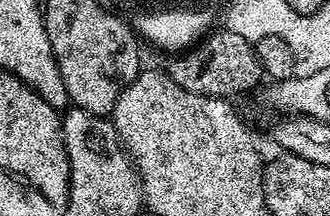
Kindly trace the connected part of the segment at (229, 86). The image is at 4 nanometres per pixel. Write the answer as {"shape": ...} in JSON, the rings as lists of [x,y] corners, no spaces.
{"shape":[[[228,27],[223,31],[210,32],[191,48],[172,56],[165,66],[168,77],[179,87],[193,94],[206,97],[233,99],[235,95],[251,90],[263,79],[263,72],[254,48],[245,38],[245,34]]]}

